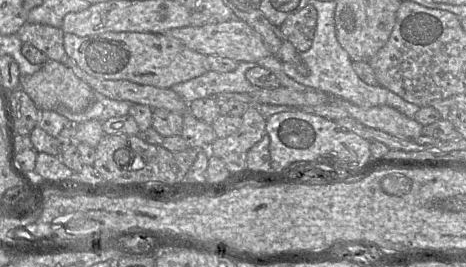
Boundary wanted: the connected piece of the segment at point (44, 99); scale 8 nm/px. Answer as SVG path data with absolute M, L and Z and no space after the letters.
M49 59L34 74L21 77L20 88L40 111L66 108L72 112L82 112L93 102L94 90L88 84L63 63Z

